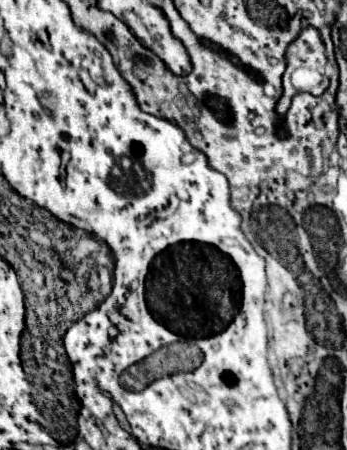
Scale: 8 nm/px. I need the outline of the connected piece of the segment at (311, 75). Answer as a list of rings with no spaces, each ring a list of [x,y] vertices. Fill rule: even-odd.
[[[307,27],[303,29],[303,33],[299,35],[297,41],[293,41],[287,49],[287,69],[283,73],[283,95],[279,99],[277,105],[277,113],[281,117],[281,113],[287,109],[289,105],[289,97],[293,97],[299,91],[309,91],[313,95],[323,95],[329,87],[329,77],[325,77],[321,71],[315,69],[325,69],[327,65],[327,55],[325,55],[325,43],[321,39],[321,33],[315,27]]]

